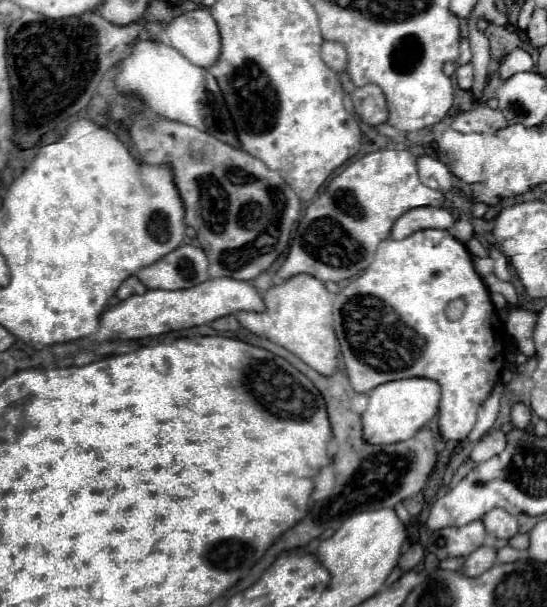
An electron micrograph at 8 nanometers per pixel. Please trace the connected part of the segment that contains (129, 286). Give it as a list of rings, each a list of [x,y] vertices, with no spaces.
[[[131,276],[131,278],[127,278],[121,286],[119,286],[119,290],[117,290],[117,298],[119,300],[125,300],[125,298],[129,298],[129,296],[133,296],[133,294],[143,294],[147,288],[139,282],[139,278],[137,276]]]

